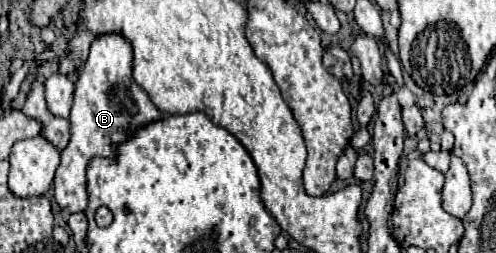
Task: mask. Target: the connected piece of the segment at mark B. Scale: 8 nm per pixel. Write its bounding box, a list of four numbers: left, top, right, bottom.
[55,33,163,213]

